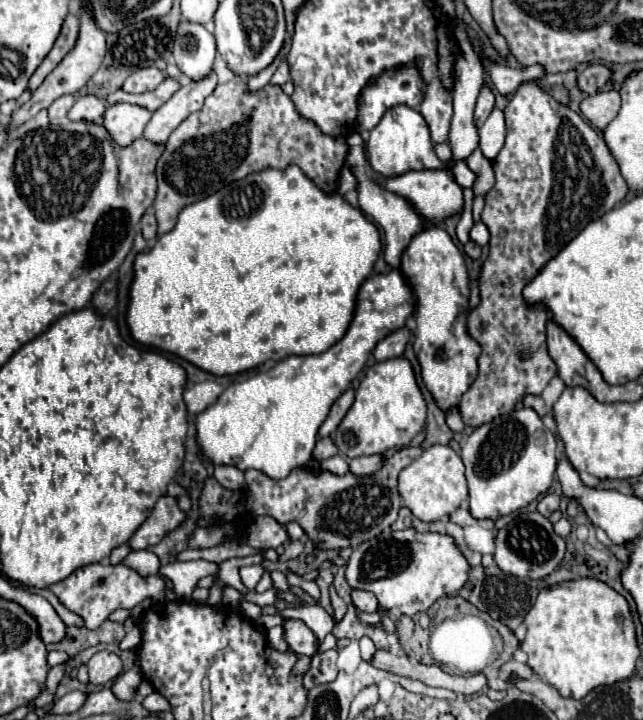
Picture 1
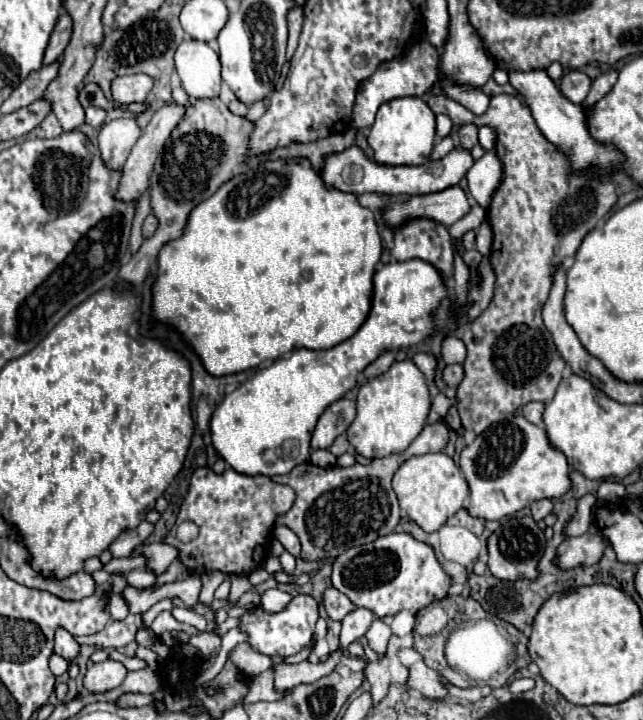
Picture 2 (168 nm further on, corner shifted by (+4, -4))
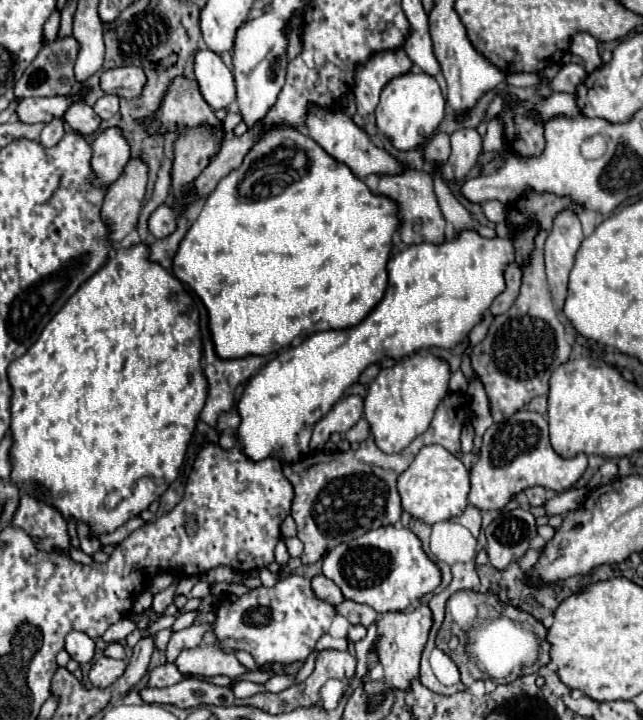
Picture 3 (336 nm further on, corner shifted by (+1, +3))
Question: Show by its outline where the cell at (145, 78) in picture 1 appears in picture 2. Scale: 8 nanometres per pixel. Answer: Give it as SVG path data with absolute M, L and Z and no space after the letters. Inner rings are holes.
M148 74L120 76L112 82L112 98L114 102L120 102L120 104L144 102L152 86L154 86L154 80Z

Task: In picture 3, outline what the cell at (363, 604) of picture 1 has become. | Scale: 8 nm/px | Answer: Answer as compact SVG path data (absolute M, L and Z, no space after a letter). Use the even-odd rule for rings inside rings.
M315 575L311 579L311 589L319 599L323 599L323 601L327 601L331 605L337 605L337 603L343 601L343 593L339 593L339 587L331 579L327 579L323 575Z

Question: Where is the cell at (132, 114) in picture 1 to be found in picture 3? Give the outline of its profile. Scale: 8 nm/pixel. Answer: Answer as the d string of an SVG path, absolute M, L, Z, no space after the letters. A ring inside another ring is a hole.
M111 127L97 135L91 149L91 169L95 173L91 185L109 187L113 181L119 179L129 161L129 143L117 127Z

